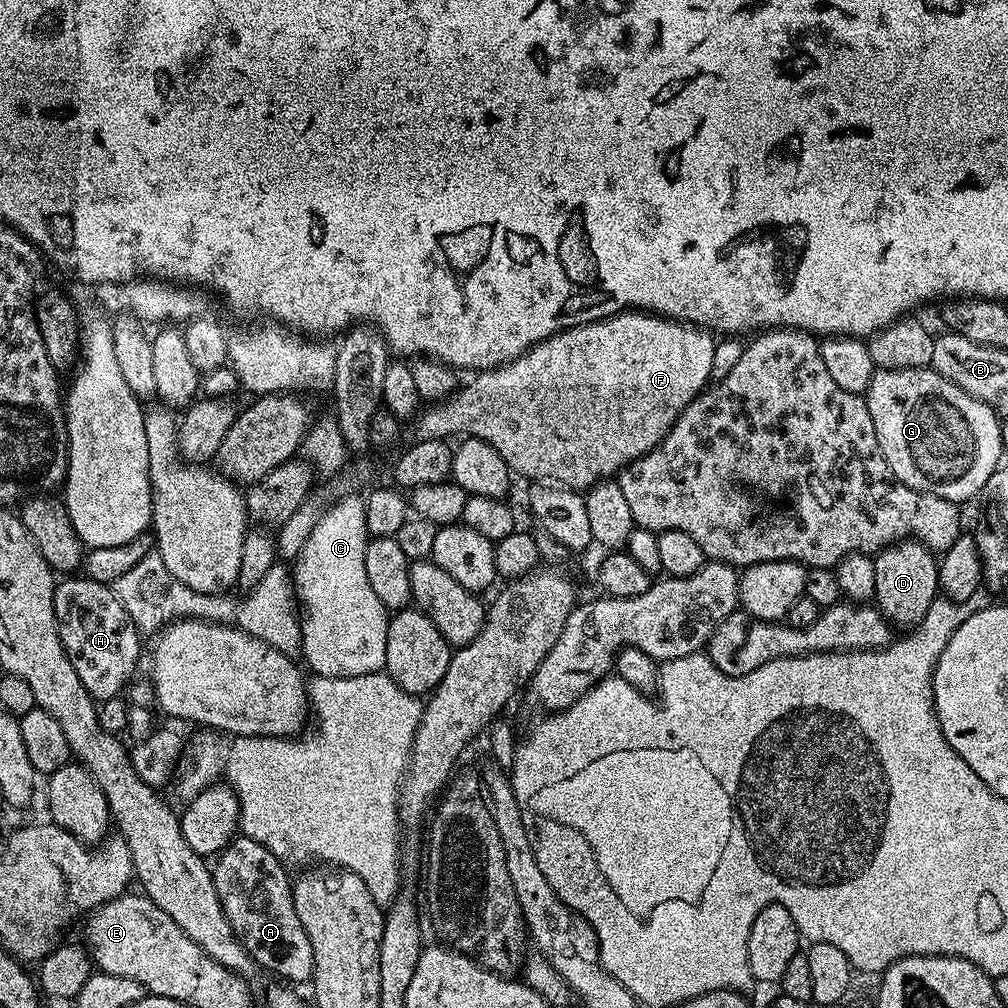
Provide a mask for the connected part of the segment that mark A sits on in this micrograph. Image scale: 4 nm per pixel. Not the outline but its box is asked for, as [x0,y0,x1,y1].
[212,834,314,985]

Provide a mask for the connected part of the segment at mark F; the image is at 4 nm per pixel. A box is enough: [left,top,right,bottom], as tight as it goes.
[415,310,717,490]

